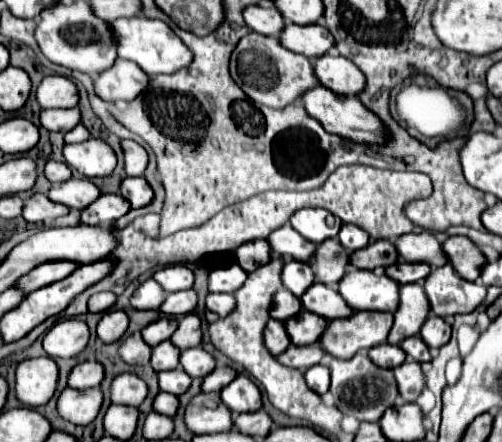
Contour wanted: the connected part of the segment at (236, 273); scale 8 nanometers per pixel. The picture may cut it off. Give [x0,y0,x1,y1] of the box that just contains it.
[210,265,248,293]

